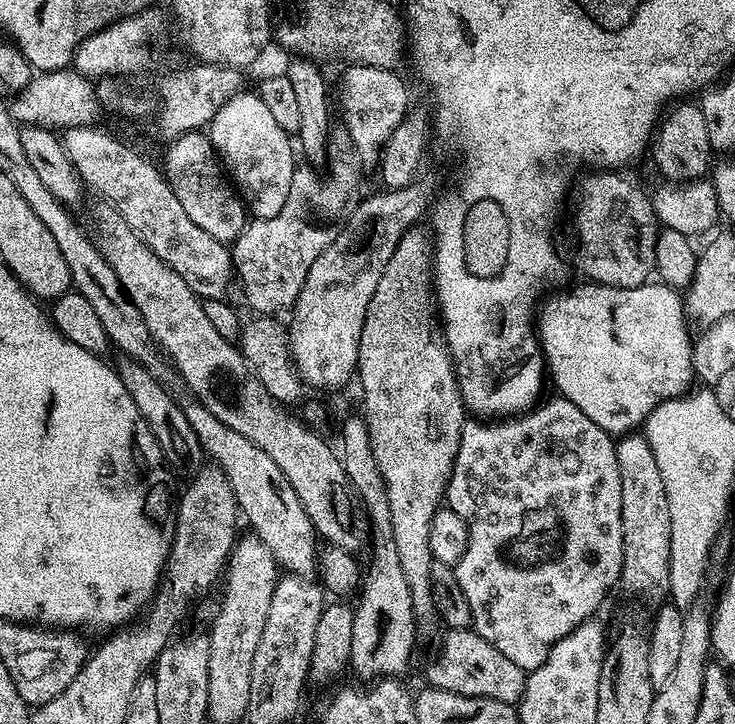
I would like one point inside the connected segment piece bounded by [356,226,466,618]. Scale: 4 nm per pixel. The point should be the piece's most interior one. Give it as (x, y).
(413, 411)

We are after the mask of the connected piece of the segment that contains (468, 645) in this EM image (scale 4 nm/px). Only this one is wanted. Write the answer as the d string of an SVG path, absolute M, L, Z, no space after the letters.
M448 628L445 633L440 653L428 664L427 683L431 687L474 698L494 698L511 705L519 701L526 679L525 669L510 662L502 650L494 650L494 646L472 628Z

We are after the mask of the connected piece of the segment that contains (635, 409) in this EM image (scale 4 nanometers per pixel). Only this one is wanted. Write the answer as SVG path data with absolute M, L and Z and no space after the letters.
M580 282L577 288L572 288L569 292L560 292L557 296L552 296L548 301L545 299L538 308L538 339L540 341L540 351L544 357L547 375L556 383L555 391L563 396L565 400L574 402L590 422L594 422L599 428L609 434L628 434L639 429L644 423L644 419L663 400L669 400L675 396L685 395L693 387L694 373L692 370L692 345L693 341L688 340L689 321L686 319L684 311L684 301L681 293L668 284L661 282L649 282L642 286L633 288L611 288L605 284L594 284L591 282Z

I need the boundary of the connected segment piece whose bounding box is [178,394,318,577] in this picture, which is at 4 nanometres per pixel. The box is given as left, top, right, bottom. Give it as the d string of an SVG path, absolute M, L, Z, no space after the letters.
M184 394L179 397L179 405L190 428L197 435L203 451L213 456L215 467L221 468L234 490L237 509L248 519L248 524L254 535L270 550L281 569L297 576L311 577L318 568L318 537L298 494L294 494L294 486L286 482L286 474L278 470L274 458L266 454L250 438L242 438L238 430L230 430L202 406L196 397Z

